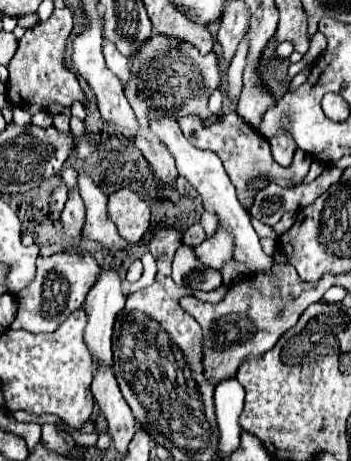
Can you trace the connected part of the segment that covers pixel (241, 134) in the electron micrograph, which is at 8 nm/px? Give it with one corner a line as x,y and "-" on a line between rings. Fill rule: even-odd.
189,114
189,116
179,116
177,122
179,122
179,128
181,128
183,136
195,148
199,148
199,150
211,150
211,152
215,152
221,158
221,162
223,162
223,166
225,166
225,170
227,170
233,186
237,188
237,198
239,198
239,202
241,202
241,206
245,210
251,208
253,198
259,192
259,190
251,190
251,180
267,178
267,182
275,182
275,184
279,184
279,186
285,188
285,186
289,186
289,182
299,184
301,178
309,172
311,158
307,158
307,154
303,154
303,150
295,152
295,160
293,160
293,164
289,168
279,166
271,158
271,148
269,148
267,138
263,138
255,130
247,128
243,124
243,120
237,118
237,114
227,114
227,116
223,116
217,122
205,122
197,114

